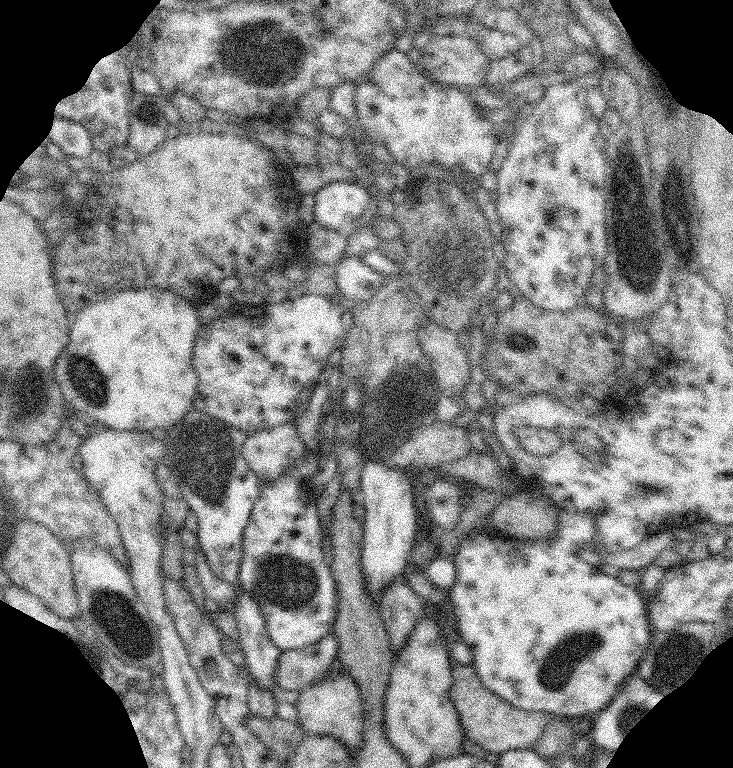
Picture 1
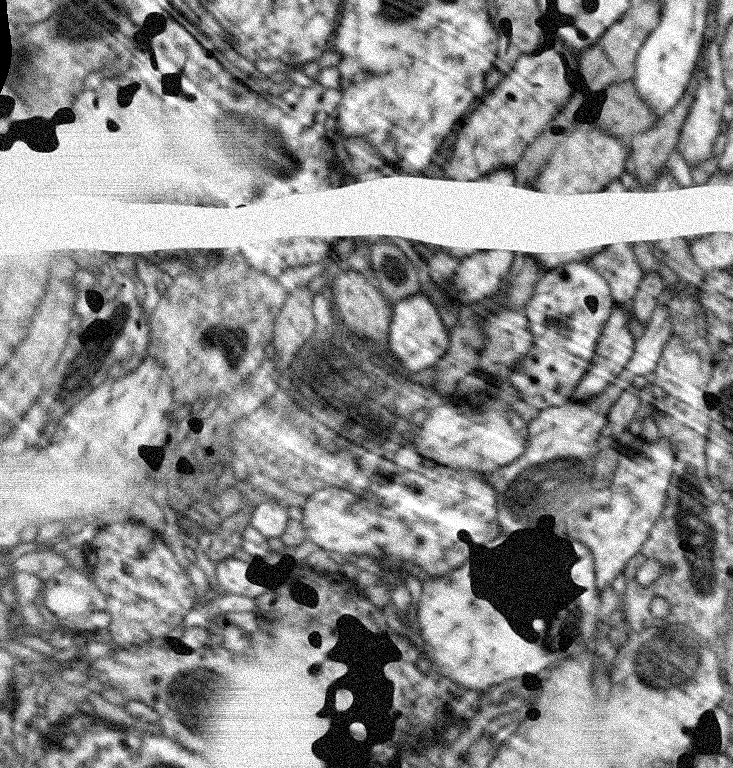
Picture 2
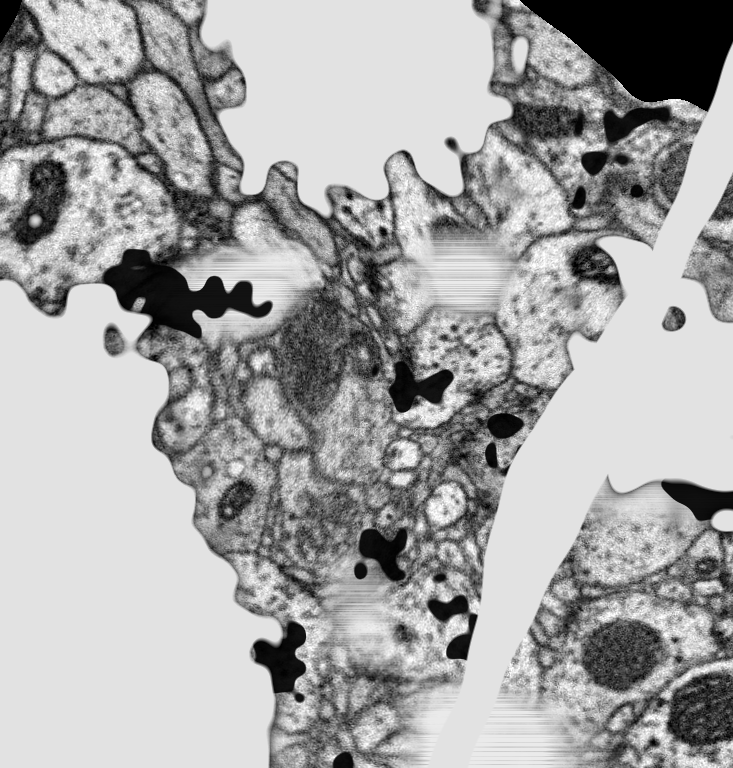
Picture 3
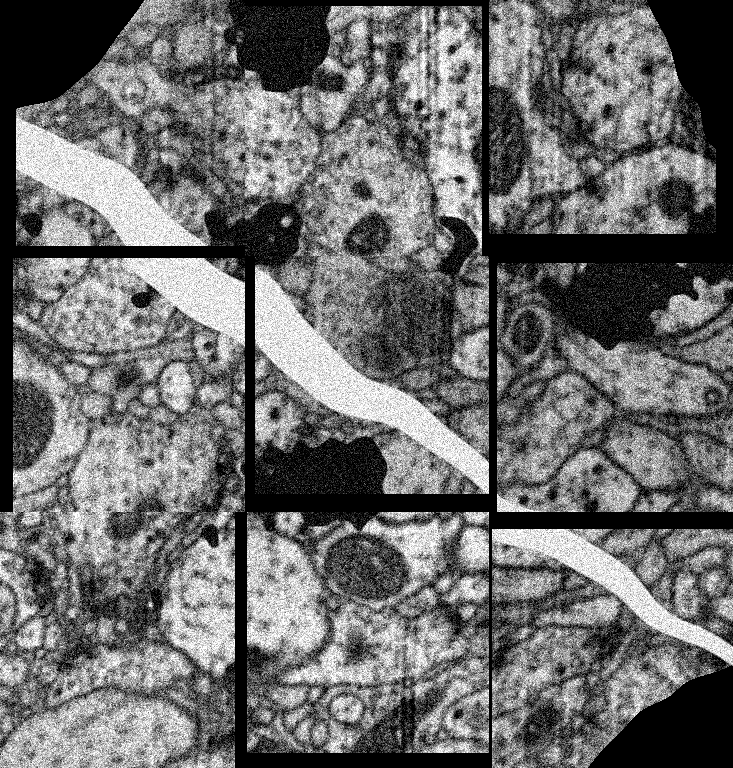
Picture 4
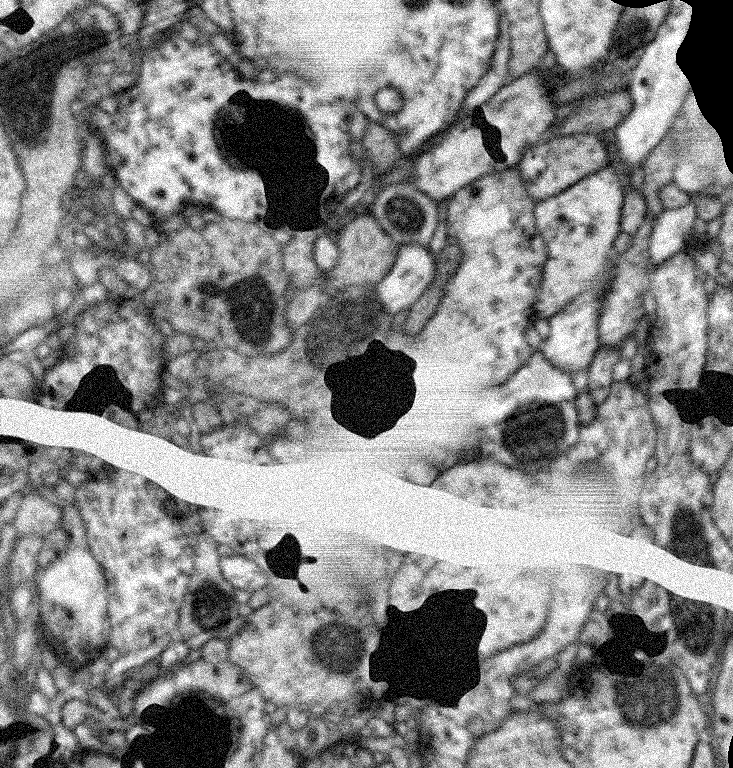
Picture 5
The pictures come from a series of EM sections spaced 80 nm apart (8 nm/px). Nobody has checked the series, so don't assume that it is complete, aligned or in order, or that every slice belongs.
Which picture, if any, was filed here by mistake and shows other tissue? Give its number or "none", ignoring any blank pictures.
none

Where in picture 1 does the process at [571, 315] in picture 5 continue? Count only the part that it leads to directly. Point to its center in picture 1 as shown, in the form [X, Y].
[261, 657]

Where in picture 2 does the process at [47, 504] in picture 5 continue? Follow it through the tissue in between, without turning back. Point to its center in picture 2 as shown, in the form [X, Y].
[46, 564]

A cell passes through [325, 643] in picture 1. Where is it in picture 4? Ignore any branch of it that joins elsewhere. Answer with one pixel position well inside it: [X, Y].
[632, 539]

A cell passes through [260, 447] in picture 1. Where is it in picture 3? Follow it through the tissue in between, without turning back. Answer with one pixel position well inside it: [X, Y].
[404, 292]

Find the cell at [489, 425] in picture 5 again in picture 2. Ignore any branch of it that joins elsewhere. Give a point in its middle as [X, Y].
[549, 483]

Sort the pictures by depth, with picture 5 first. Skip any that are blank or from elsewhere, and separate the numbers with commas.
5, 4, 2, 3, 1

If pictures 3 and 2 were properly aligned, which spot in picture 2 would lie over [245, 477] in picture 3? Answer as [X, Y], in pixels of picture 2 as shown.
[245, 336]

